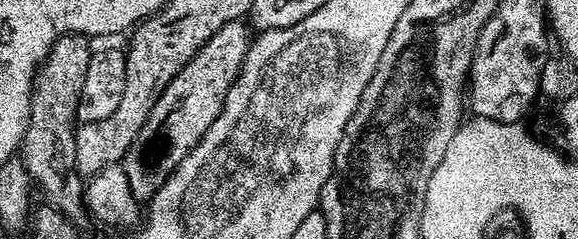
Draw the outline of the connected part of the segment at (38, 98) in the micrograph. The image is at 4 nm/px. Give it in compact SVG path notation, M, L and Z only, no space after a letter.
M60 36L39 65L31 86L31 119L17 149L18 159L46 198L72 222L85 213L85 184L75 171L75 130L78 99L93 53L92 41L85 36Z

